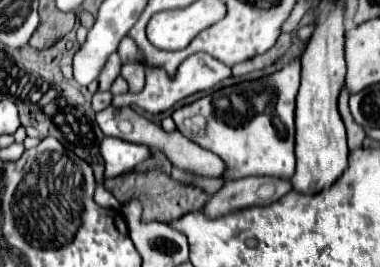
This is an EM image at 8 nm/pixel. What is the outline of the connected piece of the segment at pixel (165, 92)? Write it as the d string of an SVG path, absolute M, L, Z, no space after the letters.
M192 54L190 58L186 58L174 76L168 76L164 70L146 70L146 86L142 92L138 94L120 94L112 98L112 106L122 108L122 106L130 106L136 104L142 110L150 112L150 114L162 114L166 110L170 110L174 104L178 104L180 100L198 94L198 92L210 92L216 84L220 84L222 80L230 78L230 70L222 64L216 62L214 58L210 58L208 54Z

